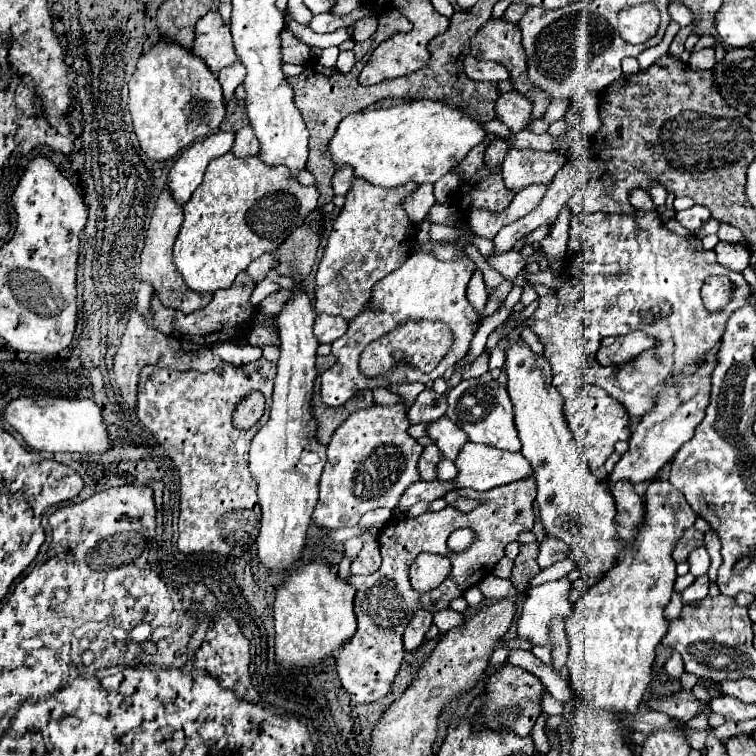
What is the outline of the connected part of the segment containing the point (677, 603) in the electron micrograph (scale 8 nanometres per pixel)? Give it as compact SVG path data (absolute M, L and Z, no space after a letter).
M674 592L672 594L672 602L668 604L668 608L666 608L666 618L672 622L672 620L676 620L676 618L680 618L680 610L682 610L682 594L678 594L678 592Z

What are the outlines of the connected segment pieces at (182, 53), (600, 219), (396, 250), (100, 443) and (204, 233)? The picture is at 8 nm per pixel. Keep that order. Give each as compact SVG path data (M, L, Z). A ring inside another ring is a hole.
M158 40L146 54L128 84L128 108L142 150L152 160L168 160L194 140L216 132L226 118L226 102L218 78L190 48L170 40Z
M632 210L632 212L618 212L618 214L606 214L606 212L580 212L580 214L572 216L568 236L570 236L570 238L568 238L568 252L566 252L566 258L564 258L564 264L562 264L562 274L560 274L560 276L562 276L562 286L558 288L558 308L556 308L556 312L554 312L552 322L554 322L556 330L584 330L586 362L582 364L582 362L578 360L578 366L572 366L572 368L574 368L574 374L576 374L576 370L580 370L580 384L596 384L596 386L604 388L604 390L608 392L608 396L620 400L620 402L624 404L624 408L628 410L630 418L632 418L634 422L638 422L638 420L640 420L640 418L652 408L652 402L656 400L656 394L660 392L660 386L664 386L666 380L670 382L670 370L690 374L690 372L694 370L694 364L702 362L702 360L704 360L704 354L708 354L708 350L714 350L714 348L718 346L718 342L720 342L720 338L722 338L722 334L724 334L726 320L728 320L728 316L732 314L732 310L738 310L740 306L748 304L746 296L752 294L752 292L750 292L750 286L748 286L748 282L744 280L744 276L742 276L740 272L728 270L728 268L724 268L722 264L718 264L718 260L716 260L716 252L714 252L714 250L706 250L698 238L694 238L694 236L684 238L684 236L678 236L678 234L670 232L670 230L666 228L666 224L660 220L658 210ZM714 274L726 276L726 278L730 278L732 284L734 284L732 300L730 300L722 310L718 310L718 312L710 312L710 310L706 310L706 306L702 304L702 298L700 298L700 288L702 288L704 280L706 280L708 276L714 276ZM632 330L642 330L642 332L652 334L654 338L658 338L660 346L656 348L656 352L658 352L658 356L660 356L660 362L654 358L654 354L642 354L636 362L630 362L630 364L622 364L622 366L600 366L600 364L596 362L596 356L594 356L594 352L596 352L598 346L600 346L600 340L606 338L606 336L628 334L628 332L632 332Z
M354 178L316 270L316 312L354 320L370 304L372 286L408 260L418 228L410 222L402 202L416 188L418 184L414 182L396 188L378 188L364 178Z
M26 396L12 400L6 406L4 420L22 434L26 444L36 452L78 452L78 454L104 454L110 450L112 438L106 430L102 410L94 400L70 400L52 396Z
M232 152L214 158L206 168L204 182L184 204L184 224L174 242L174 264L178 272L192 290L216 292L230 288L238 272L246 270L250 262L262 254L276 250L298 226L306 222L306 216L318 206L318 196L316 186L302 186L290 176L286 166L270 166L258 156L236 158Z

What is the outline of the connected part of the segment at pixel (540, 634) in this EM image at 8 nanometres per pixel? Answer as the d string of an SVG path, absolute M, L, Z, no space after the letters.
M566 577L528 590L524 610L518 620L518 636L534 640L534 644L538 646L552 644L548 640L550 620L556 616L566 620L568 614L572 612L568 592L570 592L570 582Z

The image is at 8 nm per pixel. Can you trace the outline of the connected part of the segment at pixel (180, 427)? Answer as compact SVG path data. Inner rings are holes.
M258 358L252 364L244 366L222 366L208 372L196 372L196 370L164 370L158 366L146 366L140 372L138 382L138 418L144 428L148 428L158 442L164 446L164 450L172 456L180 470L180 538L178 548L184 554L192 552L220 552L230 556L240 556L246 552L254 542L256 534L260 530L260 504L256 496L256 480L248 470L248 450L254 434L268 422L268 410L272 400L272 388L274 388L274 374L276 364L268 362L266 358ZM252 392L262 392L266 398L266 412L248 430L238 430L232 426L232 414L236 406Z

